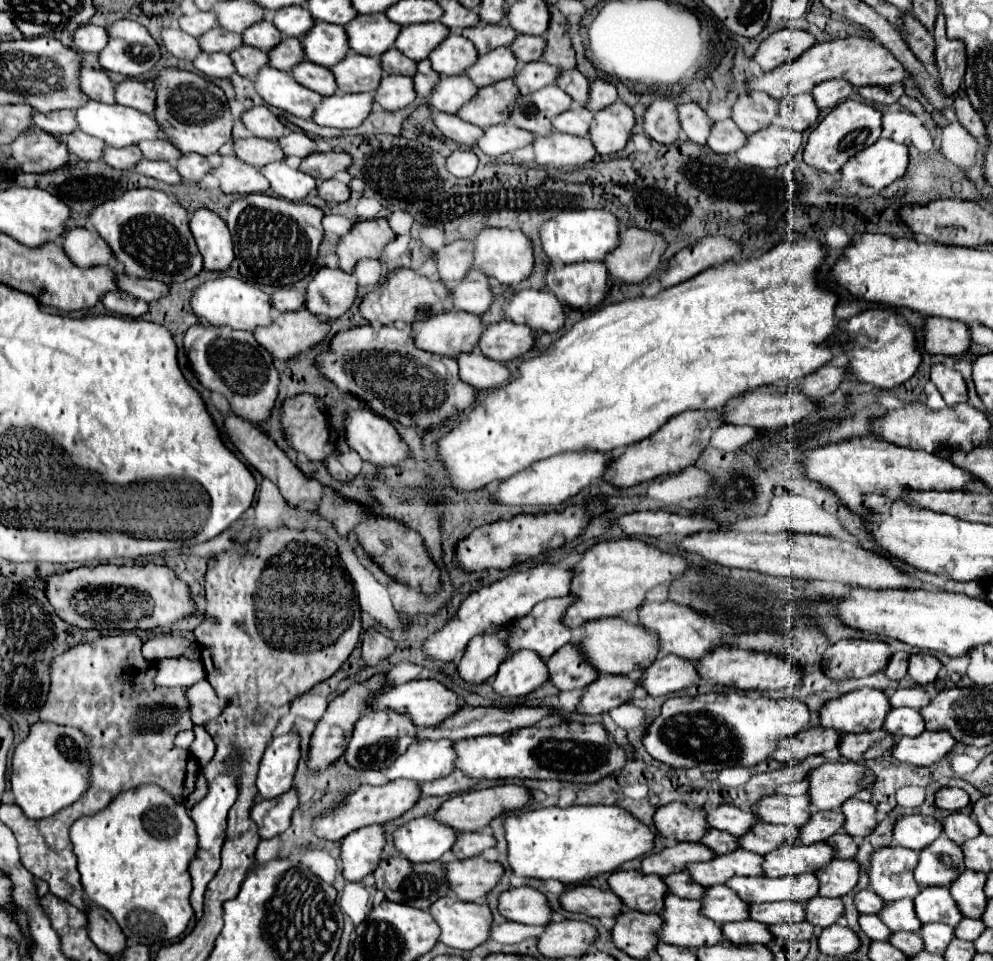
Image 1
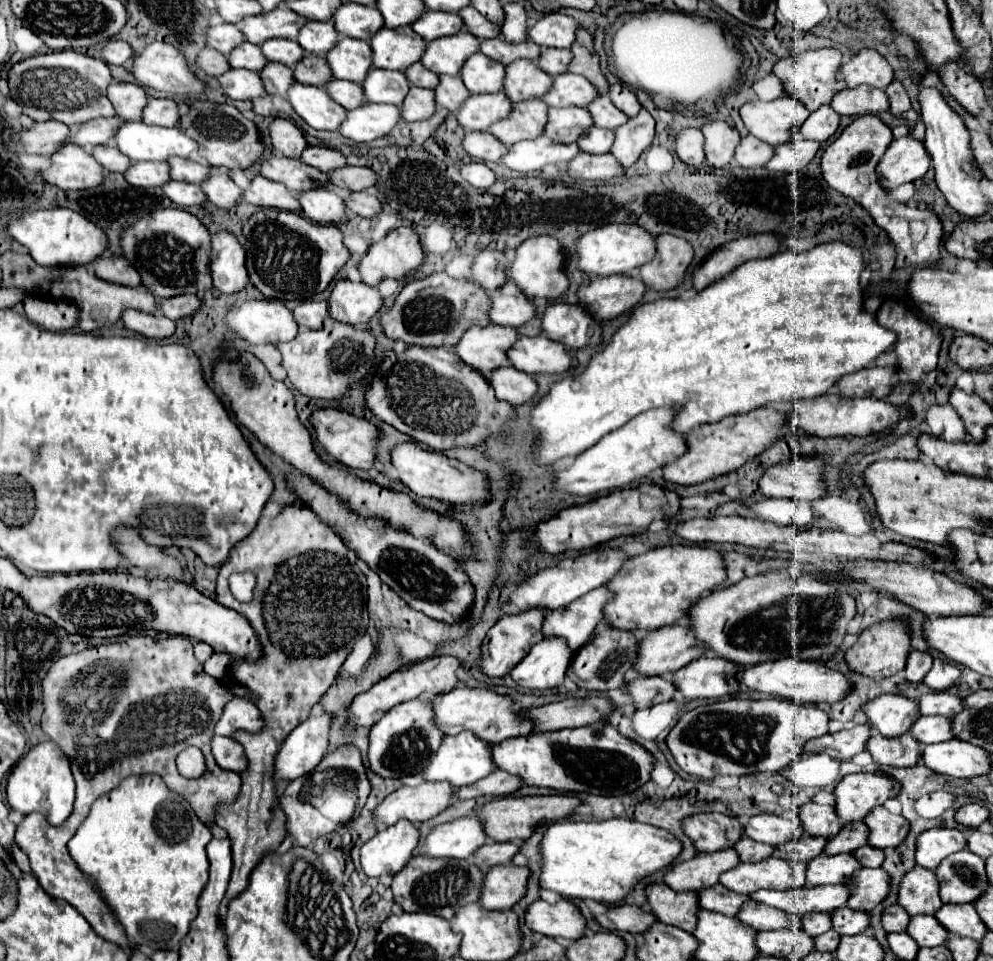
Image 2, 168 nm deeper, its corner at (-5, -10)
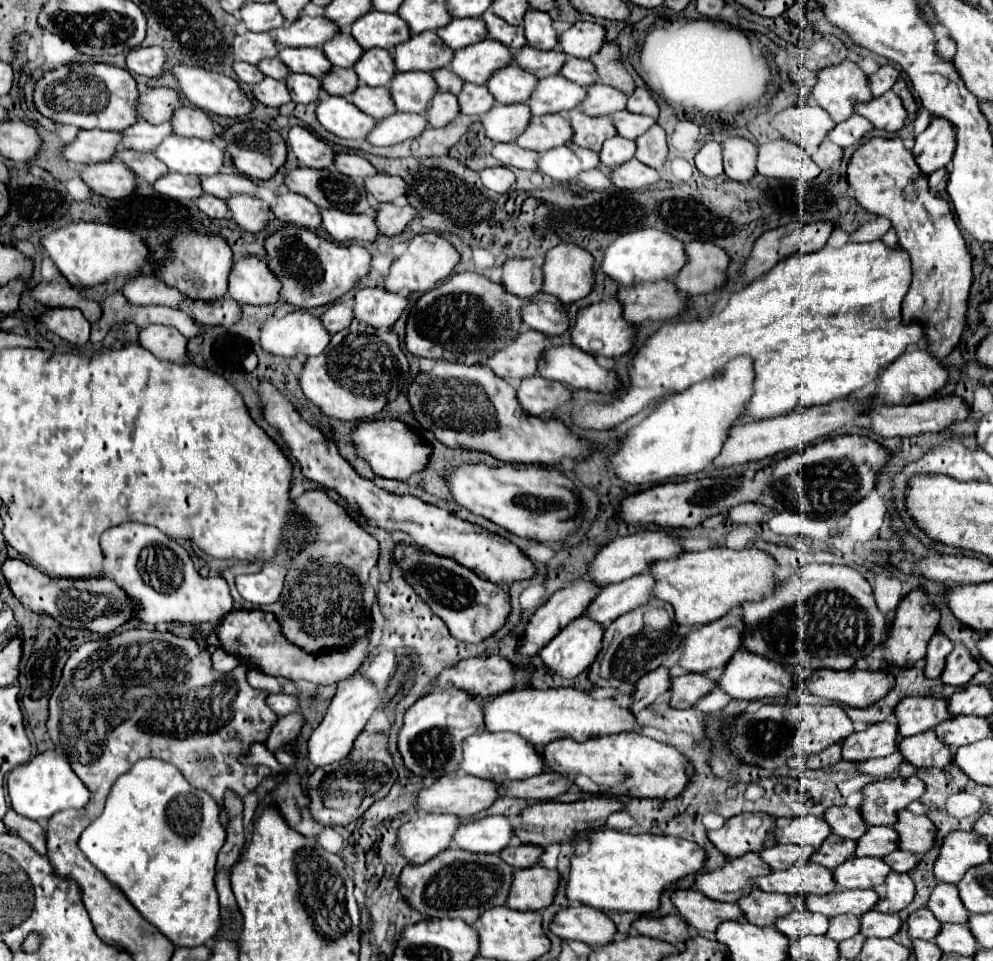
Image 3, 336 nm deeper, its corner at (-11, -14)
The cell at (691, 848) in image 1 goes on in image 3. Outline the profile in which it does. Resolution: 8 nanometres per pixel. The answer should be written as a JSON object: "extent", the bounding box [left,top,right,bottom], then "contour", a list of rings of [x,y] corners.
{"extent":[695,852,771,902],"contour":[[[749,852],[739,858],[727,858],[723,868],[697,874],[695,890],[719,902],[737,902],[753,888],[749,880],[769,870],[771,868],[755,852]]]}

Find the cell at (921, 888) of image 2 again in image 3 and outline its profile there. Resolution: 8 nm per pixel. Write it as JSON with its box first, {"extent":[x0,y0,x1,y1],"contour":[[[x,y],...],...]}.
{"extent":[927,882,969,924],"contour":[[[939,882],[935,890],[929,896],[927,908],[933,912],[933,916],[939,922],[953,922],[953,924],[965,924],[969,918],[967,908],[959,902],[957,896],[957,886],[955,884],[945,884]]]}

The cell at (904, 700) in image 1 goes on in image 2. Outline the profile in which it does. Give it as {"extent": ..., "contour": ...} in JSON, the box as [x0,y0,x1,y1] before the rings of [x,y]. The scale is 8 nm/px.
{"extent":[919,692,963,716],"contour":[[[931,692],[919,702],[921,714],[941,714],[941,716],[957,716],[963,710],[963,700],[949,692]]]}

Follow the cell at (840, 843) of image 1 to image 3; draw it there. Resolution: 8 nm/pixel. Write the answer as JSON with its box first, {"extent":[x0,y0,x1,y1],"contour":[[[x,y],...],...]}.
{"extent":[883,850,919,872],"contour":[[[895,850],[891,854],[887,854],[883,858],[883,862],[887,866],[891,866],[895,872],[909,872],[911,866],[915,866],[915,862],[919,860],[917,854],[911,854],[911,852],[901,852],[901,850]]]}

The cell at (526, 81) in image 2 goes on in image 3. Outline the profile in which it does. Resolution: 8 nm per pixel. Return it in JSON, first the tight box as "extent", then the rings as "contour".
{"extent":[527,74,583,116],"contour":[[[559,74],[559,76],[539,78],[527,104],[533,116],[543,116],[553,112],[567,112],[579,106],[581,100],[583,100],[583,86],[573,84],[571,80]]]}

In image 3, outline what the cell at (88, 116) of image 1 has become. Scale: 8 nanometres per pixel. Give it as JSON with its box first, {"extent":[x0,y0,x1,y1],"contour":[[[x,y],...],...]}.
{"extent":[155,136,223,176],"contour":[[[167,136],[155,150],[155,158],[161,160],[171,172],[211,176],[217,174],[223,164],[223,150],[211,140]]]}

